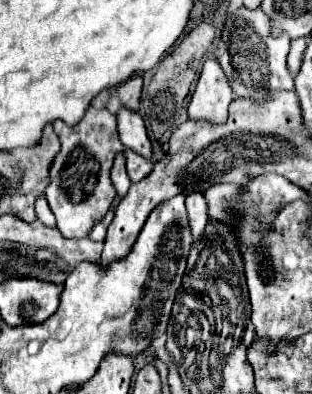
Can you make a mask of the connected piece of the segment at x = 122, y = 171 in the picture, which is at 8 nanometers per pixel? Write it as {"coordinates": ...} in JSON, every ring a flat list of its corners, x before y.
{"coordinates":[[120,153,116,159,114,159,114,165,112,165,112,183,116,187,116,193,118,193,118,199,122,199,130,187,130,179,126,175,126,159,124,159,124,153]]}

